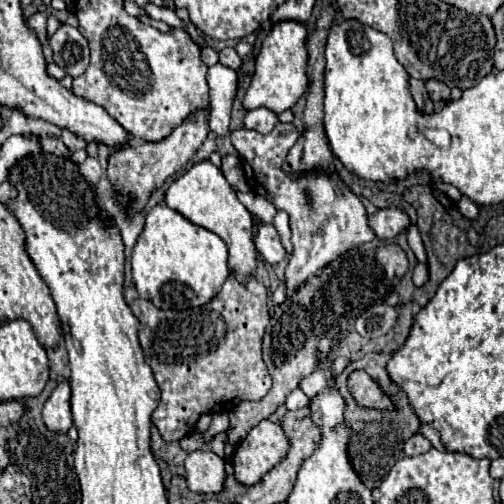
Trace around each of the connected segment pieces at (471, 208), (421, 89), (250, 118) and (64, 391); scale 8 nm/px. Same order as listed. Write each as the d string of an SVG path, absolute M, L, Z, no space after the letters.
M463 196L463 198L457 202L457 208L459 208L459 212L461 212L465 218L469 218L469 220L475 220L477 214L479 214L477 204L471 202L467 196Z
M409 80L409 86L411 86L411 96L417 104L417 110L423 112L425 110L425 102L427 102L427 90L425 90L425 84L421 80Z
M255 108L249 110L245 116L245 128L253 128L261 134L269 134L277 122L279 122L277 114L269 108Z
M61 382L53 390L49 400L45 402L45 406L43 406L43 422L47 424L47 428L51 428L51 432L67 434L67 430L73 426L69 398L71 398L69 382Z

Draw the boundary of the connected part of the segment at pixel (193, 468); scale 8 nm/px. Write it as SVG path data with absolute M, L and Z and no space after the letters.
M195 450L185 458L187 484L193 492L217 494L225 480L225 462L211 450Z

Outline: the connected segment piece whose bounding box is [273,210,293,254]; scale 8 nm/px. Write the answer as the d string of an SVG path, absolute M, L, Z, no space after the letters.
M279 210L277 216L273 218L273 224L275 224L275 228L277 228L279 236L281 236L281 242L283 242L285 250L287 250L287 254L291 254L293 244L291 244L291 230L289 230L289 216L287 216L287 212Z

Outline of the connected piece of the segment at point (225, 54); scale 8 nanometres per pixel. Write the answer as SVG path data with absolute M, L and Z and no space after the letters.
M223 48L223 50L219 52L219 62L221 62L223 66L233 68L233 70L239 70L239 66L243 64L243 60L237 56L237 52L235 52L233 48Z

